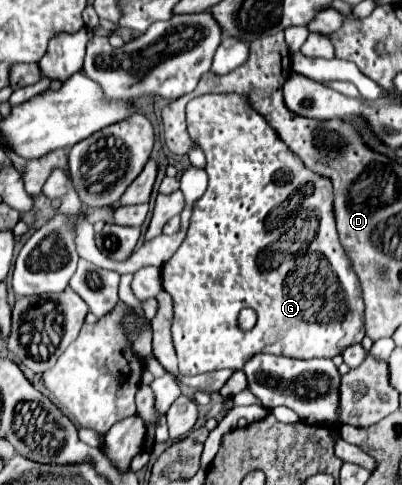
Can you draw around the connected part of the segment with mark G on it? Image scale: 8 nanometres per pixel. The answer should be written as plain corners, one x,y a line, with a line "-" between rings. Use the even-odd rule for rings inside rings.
205,94
199,98
193,98
187,106
187,130
189,136
201,146
201,150
207,156
207,174
209,174
209,186
207,192
197,200
189,224
189,232
179,246
179,250
163,264
161,276
163,276
163,290
173,298
173,324
171,324
171,338
173,346
179,358
179,372
189,374
201,374
201,372
213,372
219,368
243,368
243,364
253,358
253,354
269,352
269,354
281,354
289,358
333,358
341,354
347,346
357,344
365,336
365,318
363,318
363,296
357,282
355,272
349,268
349,260
337,240
337,230
333,222
333,184
329,178
309,170
297,154
293,154
273,132
273,128
265,122
263,116
259,116
247,102
247,98
241,98
239,94
-
241,308
253,308
257,312
257,324
253,330
243,332
235,324

